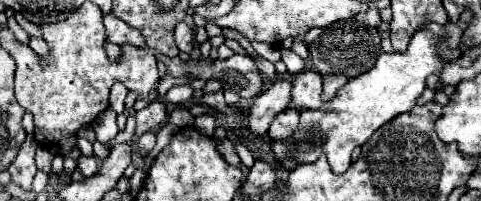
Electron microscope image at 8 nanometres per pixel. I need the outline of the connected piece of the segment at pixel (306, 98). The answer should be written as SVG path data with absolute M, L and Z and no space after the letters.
M303 71L303 73L299 73L293 79L293 85L295 85L295 89L291 91L291 95L293 95L291 105L293 107L297 107L297 109L301 109L301 107L319 109L325 103L321 99L323 83L321 83L321 75L319 73L315 73L315 71Z

